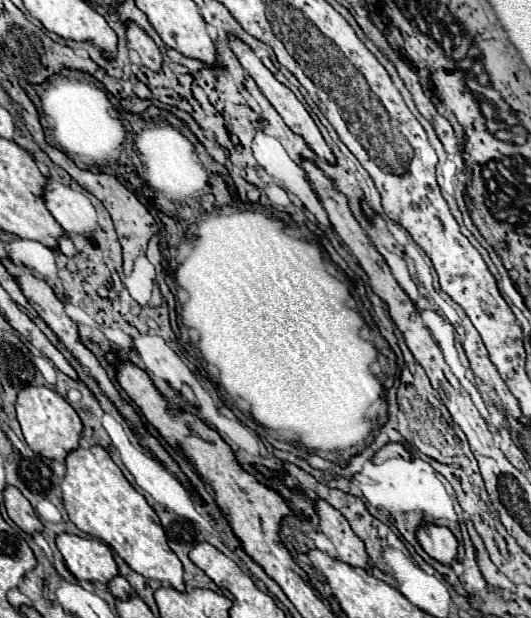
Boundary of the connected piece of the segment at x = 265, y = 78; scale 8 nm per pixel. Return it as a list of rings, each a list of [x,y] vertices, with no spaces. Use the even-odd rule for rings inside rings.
[[[233,37],[233,53],[237,53],[237,59],[241,61],[243,69],[255,79],[257,87],[263,91],[263,95],[269,99],[269,103],[277,109],[277,113],[283,117],[283,121],[291,127],[291,131],[295,131],[297,135],[301,135],[301,137],[309,143],[309,147],[311,147],[319,157],[323,157],[323,159],[327,159],[329,163],[333,163],[335,157],[333,157],[331,149],[327,147],[327,143],[325,143],[325,139],[321,137],[321,133],[319,133],[315,121],[313,121],[311,115],[305,111],[305,107],[301,105],[301,101],[293,95],[293,91],[291,91],[289,87],[285,87],[283,83],[279,83],[279,81],[273,77],[273,73],[263,65],[263,61],[253,53],[253,49],[249,49],[249,45],[241,45],[241,41],[237,41],[237,37]]]

